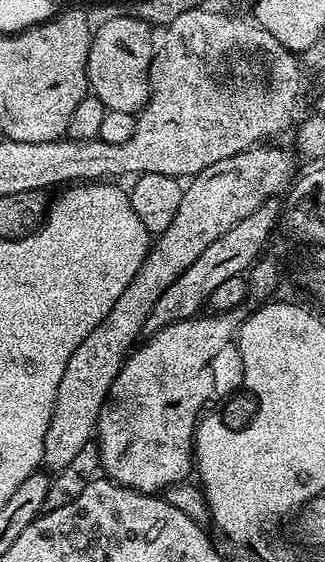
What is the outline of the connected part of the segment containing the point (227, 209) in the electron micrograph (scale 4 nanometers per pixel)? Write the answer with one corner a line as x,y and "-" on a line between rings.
261,143
238,155
230,155
230,159
206,167
206,171
197,173
184,185
182,203
178,203
174,223
151,242
138,275
130,279
126,291
118,295
118,303
110,307
102,323
78,343
74,355
70,355
66,363
66,371
62,371
62,383
58,383
58,395
54,399
54,411
44,440
43,464
49,465
49,470
64,469
66,463
93,440
104,400
108,398
124,360
141,340
144,324
154,303
158,303
158,295
162,295
162,291
166,291
166,287
170,287
170,283
174,283
174,279
178,279
178,275
182,275
182,271
186,271
186,267
190,267
190,263
218,239
218,235
226,235
234,223
242,223
254,207
262,207
267,197
275,196
280,191
278,189
283,190
293,180
297,169
291,155
284,149
268,147

